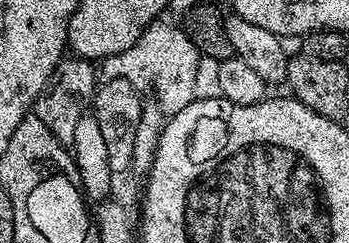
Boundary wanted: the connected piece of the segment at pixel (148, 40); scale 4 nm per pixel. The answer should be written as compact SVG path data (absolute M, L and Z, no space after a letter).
M158 20L147 27L139 36L139 40L135 40L135 44L131 44L128 52L120 55L119 62L121 66L130 75L143 74L153 85L153 90L157 93L155 104L161 109L162 115L172 116L179 113L183 108L187 108L187 104L195 101L195 68L197 67L197 59L199 57L195 44L190 40L189 35L185 33L180 25L172 26L166 20Z

